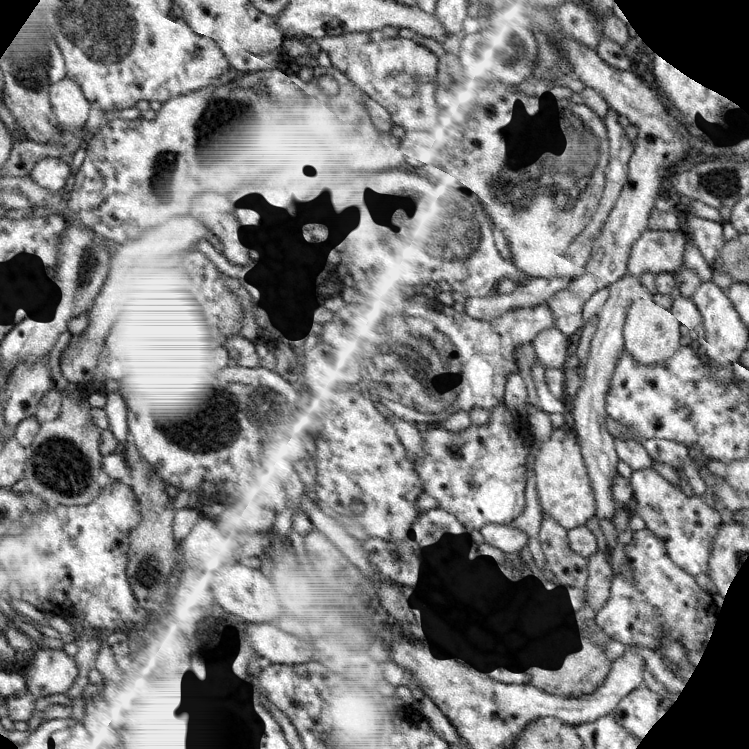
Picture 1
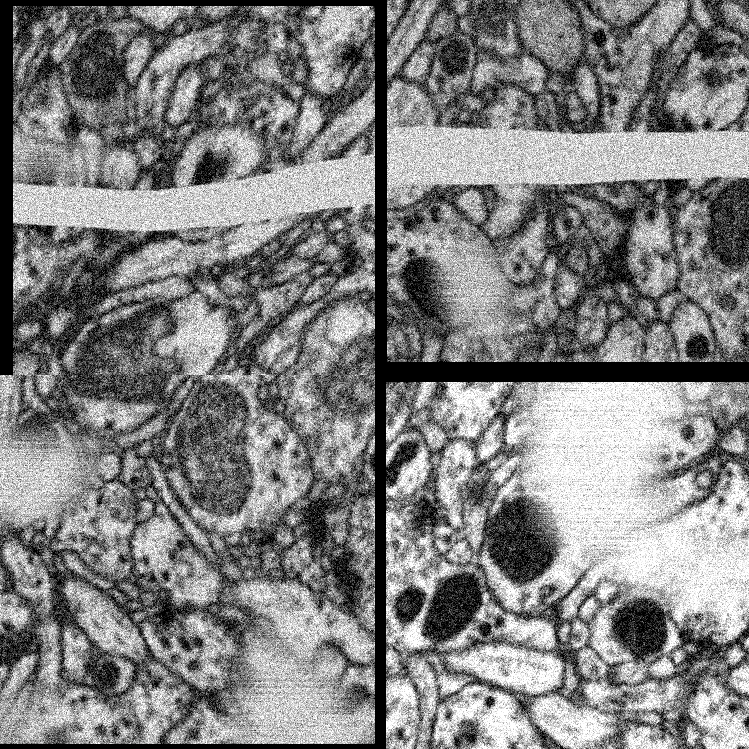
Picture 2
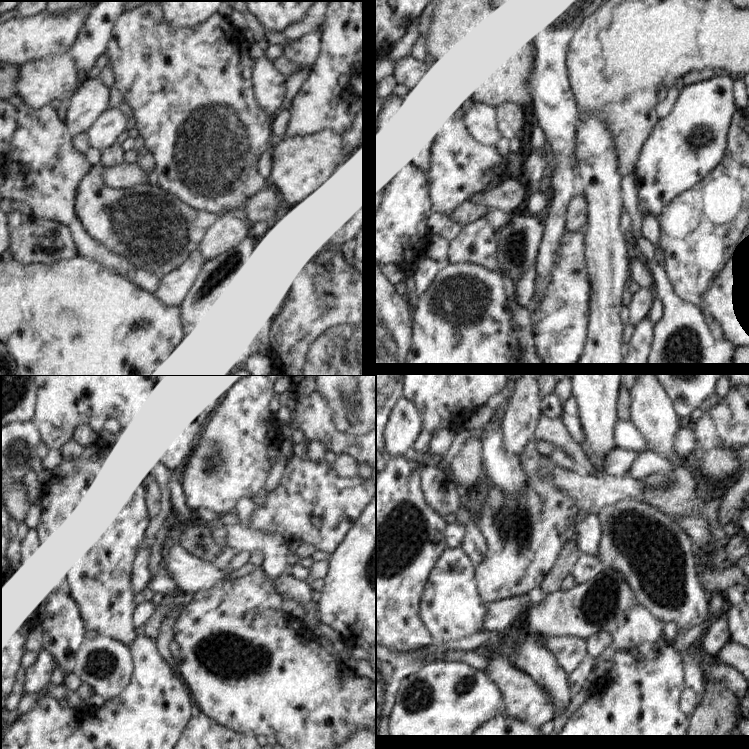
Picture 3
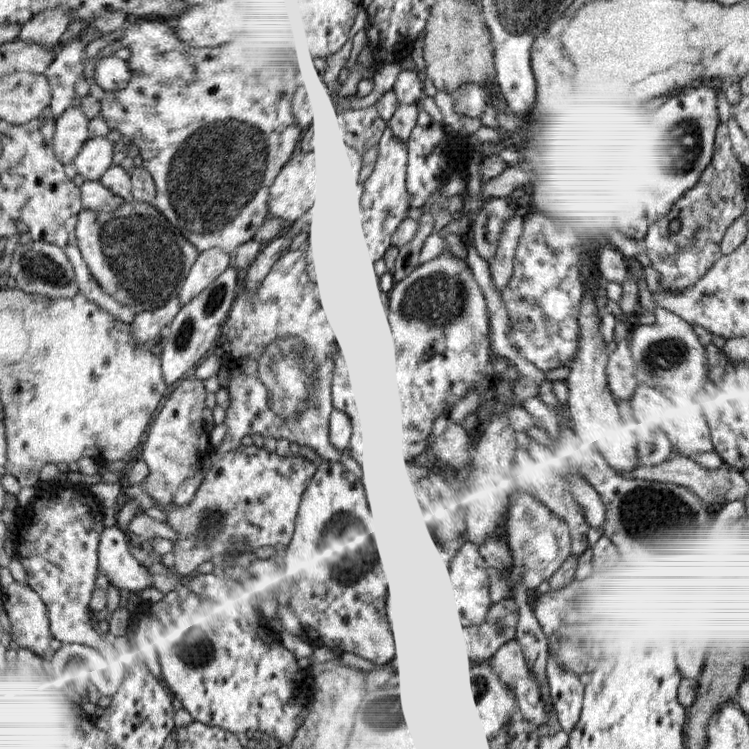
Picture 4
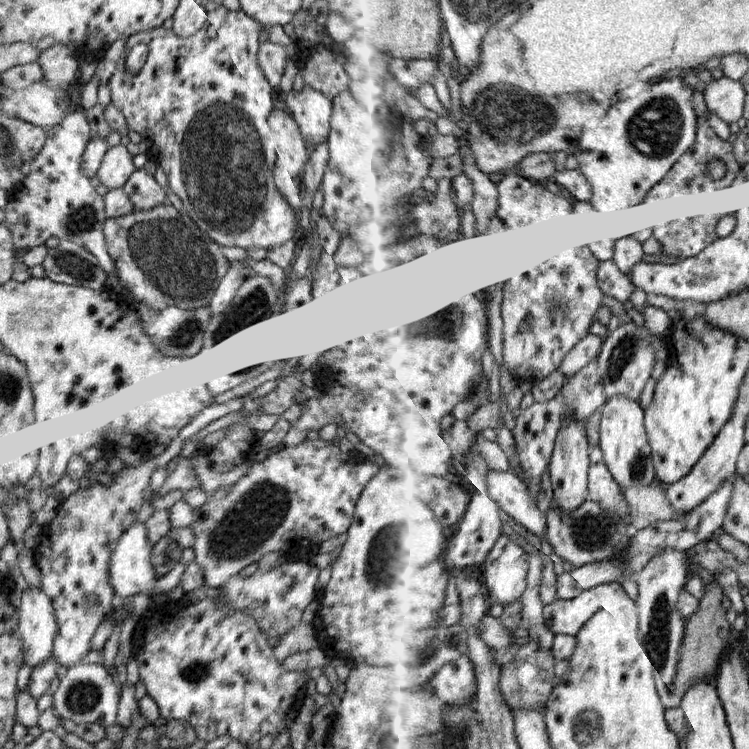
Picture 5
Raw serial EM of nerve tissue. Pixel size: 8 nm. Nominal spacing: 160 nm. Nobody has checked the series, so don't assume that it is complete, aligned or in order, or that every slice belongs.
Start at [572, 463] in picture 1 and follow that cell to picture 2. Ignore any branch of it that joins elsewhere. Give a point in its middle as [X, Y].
[401, 121]

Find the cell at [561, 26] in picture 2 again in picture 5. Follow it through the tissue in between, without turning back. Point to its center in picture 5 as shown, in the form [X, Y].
[404, 19]

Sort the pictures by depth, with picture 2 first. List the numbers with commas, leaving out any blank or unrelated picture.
2, 1, 3, 4, 5

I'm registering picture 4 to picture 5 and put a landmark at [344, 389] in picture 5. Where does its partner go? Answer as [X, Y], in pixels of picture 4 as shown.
[264, 368]

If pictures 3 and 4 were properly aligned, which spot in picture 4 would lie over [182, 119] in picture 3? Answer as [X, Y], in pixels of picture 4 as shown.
[197, 142]

